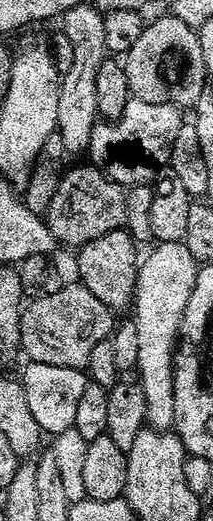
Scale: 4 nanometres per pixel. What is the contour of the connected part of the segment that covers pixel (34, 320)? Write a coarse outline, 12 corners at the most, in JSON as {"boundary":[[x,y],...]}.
{"boundary":[[80,284],[21,312],[25,358],[85,370],[115,314]]}

